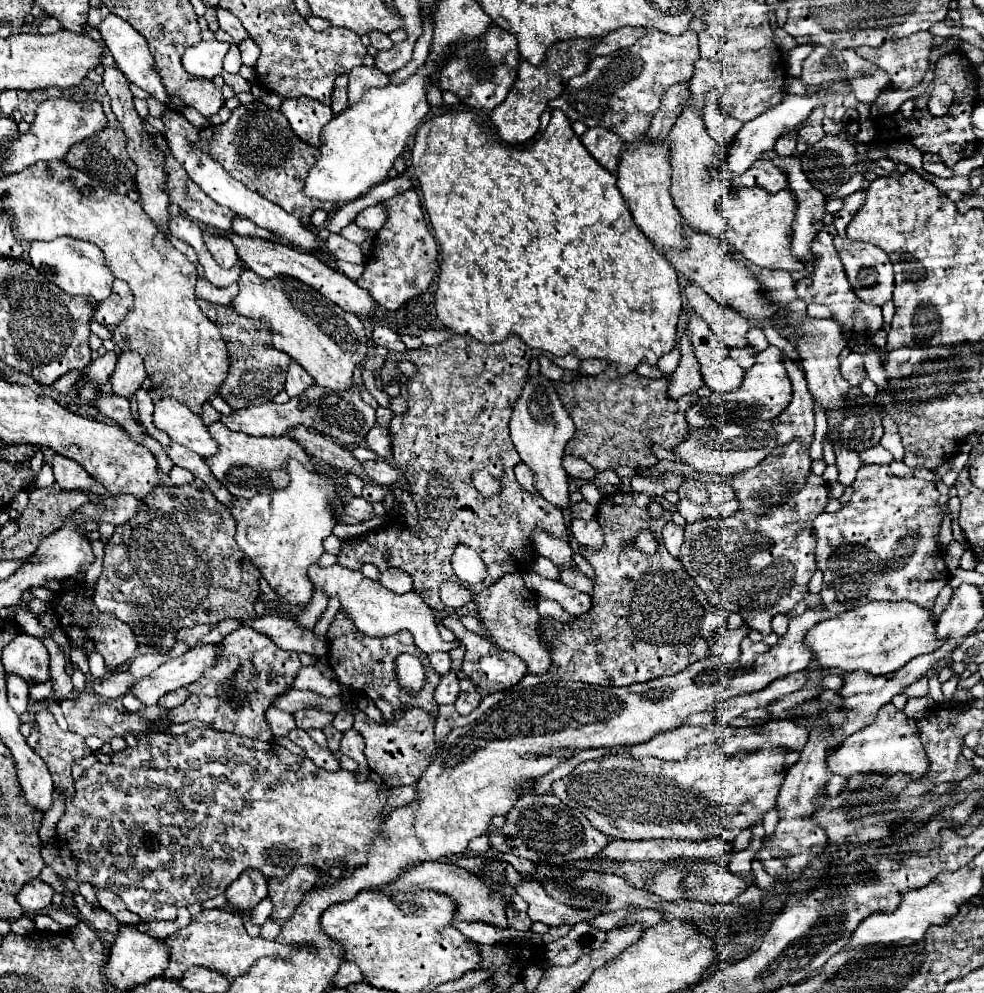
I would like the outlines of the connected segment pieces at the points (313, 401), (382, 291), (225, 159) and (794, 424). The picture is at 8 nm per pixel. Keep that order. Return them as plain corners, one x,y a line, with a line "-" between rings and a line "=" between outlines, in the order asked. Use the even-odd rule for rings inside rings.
310,386
302,398
292,398
288,404
262,404
246,410
236,410
230,416
222,416
222,424
230,430
240,430
252,436
284,436
294,426
308,426
320,434
334,438
344,446
364,446
368,430
376,424
376,412
360,398
360,386
350,392
334,392
330,388
-
302,404
302,406
300,406
=
414,188
382,202
388,212
384,228
376,234
364,274
356,284
372,294
386,310
400,310
408,300
428,292
438,268
438,244
428,232
420,198
=
262,102
240,106
232,112
230,120
220,126
206,126
200,130
200,150
210,154
228,174
240,180
252,192
258,192
266,200
278,204
288,214
294,214
302,224
310,224
314,210
326,204
308,198
302,192
308,170
316,164
318,148
306,146
294,136
286,118
280,112
266,108
=
784,356
786,370
792,380
792,402
788,408
774,418
774,428
778,434
778,444
790,444
792,440
800,440
806,448
810,448
814,440
814,398
806,388
804,372
796,362

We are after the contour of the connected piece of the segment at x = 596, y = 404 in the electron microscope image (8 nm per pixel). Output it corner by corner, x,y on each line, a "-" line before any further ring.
608,366
596,376
578,376
568,382
552,382
558,398
576,426
574,436
566,444
566,454
584,458
596,470
618,466
646,468
658,464
652,444
674,450
680,442
684,442
690,432
686,410
698,402
696,394
688,394
678,402
670,402
670,398
666,398
668,380
670,378
666,376
660,380
650,380
638,372
620,376
614,366

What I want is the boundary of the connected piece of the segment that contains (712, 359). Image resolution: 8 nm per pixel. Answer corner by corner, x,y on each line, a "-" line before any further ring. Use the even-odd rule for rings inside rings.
690,314
686,318
686,328
690,330
690,342
694,348
694,356
700,364
700,374
704,384
712,392
732,392
742,384
744,370
730,358
730,364
720,364
730,356
726,344
720,338
714,338
712,330
698,318
698,314

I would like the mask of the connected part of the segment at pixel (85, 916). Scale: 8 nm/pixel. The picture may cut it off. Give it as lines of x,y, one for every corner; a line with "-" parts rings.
76,894
76,896
74,896
74,904
76,904
76,908
78,908
78,912
80,912
82,920
84,920
84,922
88,922
94,930
118,932
118,922
116,922
116,920
114,920
106,910
96,908
96,906
92,906
92,904
84,902
80,894

